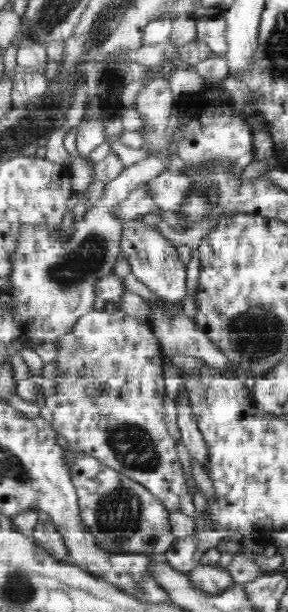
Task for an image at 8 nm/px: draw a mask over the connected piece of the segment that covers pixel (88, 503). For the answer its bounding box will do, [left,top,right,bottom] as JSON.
[70,451,177,556]

